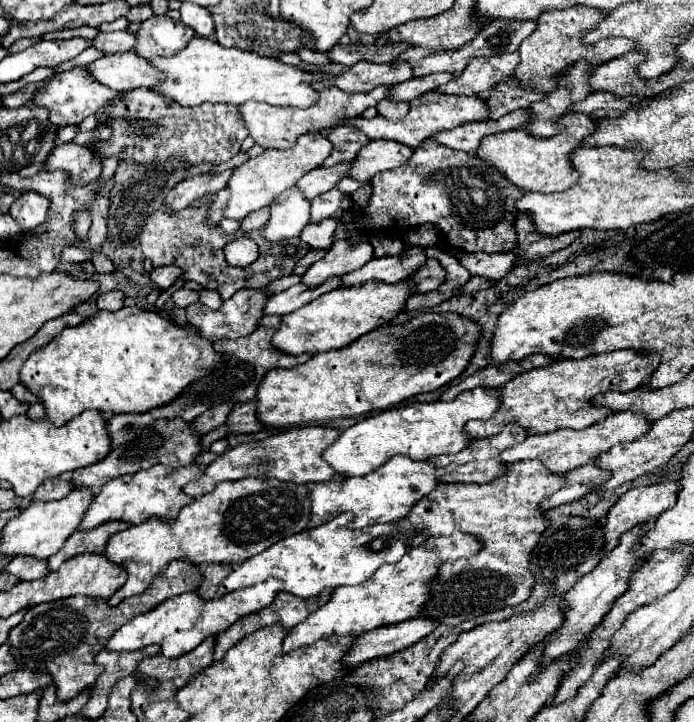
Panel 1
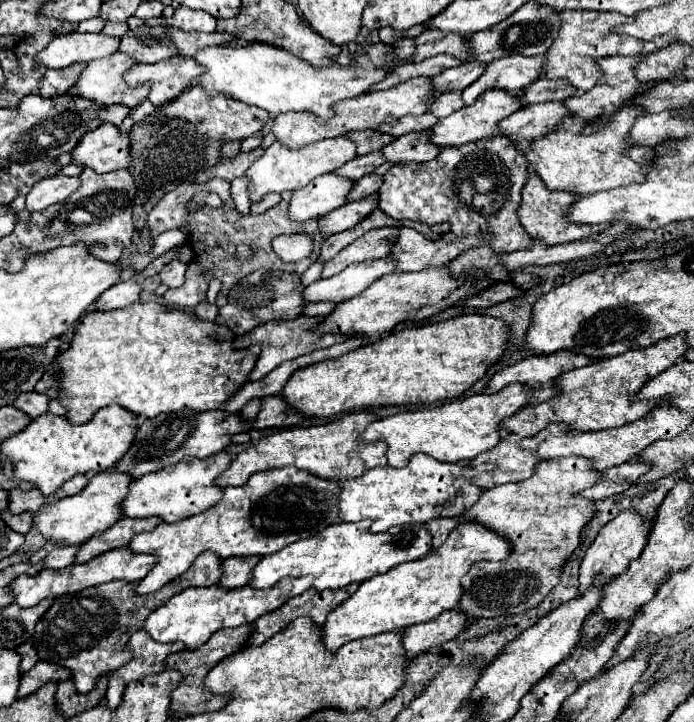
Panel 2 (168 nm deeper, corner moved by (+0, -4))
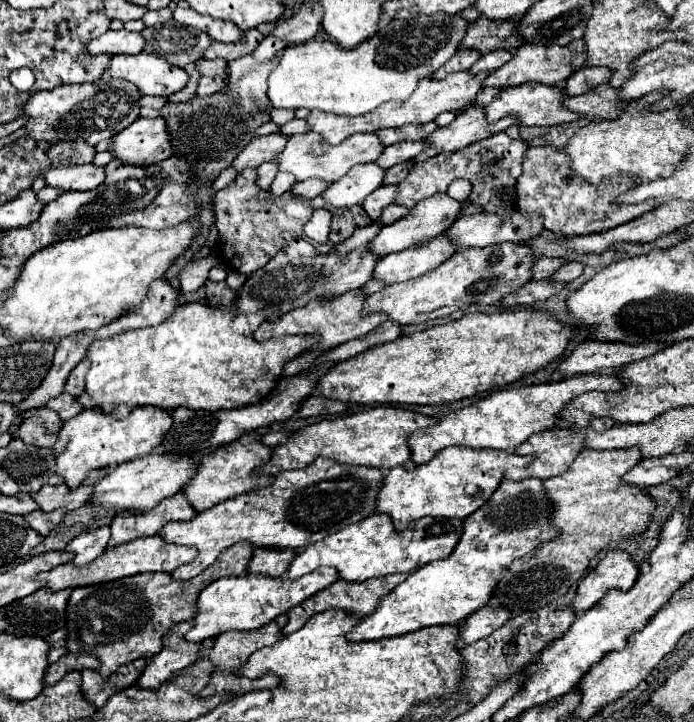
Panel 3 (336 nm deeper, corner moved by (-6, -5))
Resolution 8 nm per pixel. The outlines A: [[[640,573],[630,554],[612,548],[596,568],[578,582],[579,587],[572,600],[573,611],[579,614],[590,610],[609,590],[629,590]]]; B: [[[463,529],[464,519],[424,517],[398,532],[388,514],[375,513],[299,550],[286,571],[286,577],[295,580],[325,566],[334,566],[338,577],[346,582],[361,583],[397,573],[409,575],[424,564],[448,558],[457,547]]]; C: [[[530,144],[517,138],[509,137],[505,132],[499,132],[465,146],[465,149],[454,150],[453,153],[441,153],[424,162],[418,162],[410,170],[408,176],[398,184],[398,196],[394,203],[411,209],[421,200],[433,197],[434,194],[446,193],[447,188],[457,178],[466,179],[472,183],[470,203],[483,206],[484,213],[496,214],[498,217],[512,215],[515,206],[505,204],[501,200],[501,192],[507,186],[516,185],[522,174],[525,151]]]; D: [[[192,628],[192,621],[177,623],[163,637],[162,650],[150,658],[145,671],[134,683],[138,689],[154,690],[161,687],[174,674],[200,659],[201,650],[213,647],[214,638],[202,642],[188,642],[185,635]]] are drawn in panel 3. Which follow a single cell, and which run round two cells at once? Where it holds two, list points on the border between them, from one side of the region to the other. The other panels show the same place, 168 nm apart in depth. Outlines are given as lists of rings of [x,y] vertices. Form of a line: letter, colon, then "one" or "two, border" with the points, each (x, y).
A: one
B: one
C: one
D: one

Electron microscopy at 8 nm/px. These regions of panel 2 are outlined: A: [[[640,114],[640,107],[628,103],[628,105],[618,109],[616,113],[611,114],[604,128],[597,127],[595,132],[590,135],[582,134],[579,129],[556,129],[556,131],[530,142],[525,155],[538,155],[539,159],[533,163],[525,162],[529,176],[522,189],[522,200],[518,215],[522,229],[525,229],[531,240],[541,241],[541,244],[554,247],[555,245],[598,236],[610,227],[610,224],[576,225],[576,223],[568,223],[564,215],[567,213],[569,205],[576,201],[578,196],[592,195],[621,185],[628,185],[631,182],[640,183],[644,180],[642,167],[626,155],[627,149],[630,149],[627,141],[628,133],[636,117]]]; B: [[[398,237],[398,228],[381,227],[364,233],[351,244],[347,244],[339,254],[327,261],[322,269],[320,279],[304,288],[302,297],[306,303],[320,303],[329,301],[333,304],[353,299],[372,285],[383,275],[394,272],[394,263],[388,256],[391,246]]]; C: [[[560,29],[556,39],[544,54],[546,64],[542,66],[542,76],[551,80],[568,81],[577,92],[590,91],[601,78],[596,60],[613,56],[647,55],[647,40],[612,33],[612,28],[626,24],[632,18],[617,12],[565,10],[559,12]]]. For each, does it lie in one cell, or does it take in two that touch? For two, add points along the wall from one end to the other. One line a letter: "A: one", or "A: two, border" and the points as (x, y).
A: two, border (529, 175), (537, 175), (550, 190), (575, 192), (578, 195)
B: two, border (387, 258), (354, 262), (348, 264), (333, 276), (320, 278)
C: one

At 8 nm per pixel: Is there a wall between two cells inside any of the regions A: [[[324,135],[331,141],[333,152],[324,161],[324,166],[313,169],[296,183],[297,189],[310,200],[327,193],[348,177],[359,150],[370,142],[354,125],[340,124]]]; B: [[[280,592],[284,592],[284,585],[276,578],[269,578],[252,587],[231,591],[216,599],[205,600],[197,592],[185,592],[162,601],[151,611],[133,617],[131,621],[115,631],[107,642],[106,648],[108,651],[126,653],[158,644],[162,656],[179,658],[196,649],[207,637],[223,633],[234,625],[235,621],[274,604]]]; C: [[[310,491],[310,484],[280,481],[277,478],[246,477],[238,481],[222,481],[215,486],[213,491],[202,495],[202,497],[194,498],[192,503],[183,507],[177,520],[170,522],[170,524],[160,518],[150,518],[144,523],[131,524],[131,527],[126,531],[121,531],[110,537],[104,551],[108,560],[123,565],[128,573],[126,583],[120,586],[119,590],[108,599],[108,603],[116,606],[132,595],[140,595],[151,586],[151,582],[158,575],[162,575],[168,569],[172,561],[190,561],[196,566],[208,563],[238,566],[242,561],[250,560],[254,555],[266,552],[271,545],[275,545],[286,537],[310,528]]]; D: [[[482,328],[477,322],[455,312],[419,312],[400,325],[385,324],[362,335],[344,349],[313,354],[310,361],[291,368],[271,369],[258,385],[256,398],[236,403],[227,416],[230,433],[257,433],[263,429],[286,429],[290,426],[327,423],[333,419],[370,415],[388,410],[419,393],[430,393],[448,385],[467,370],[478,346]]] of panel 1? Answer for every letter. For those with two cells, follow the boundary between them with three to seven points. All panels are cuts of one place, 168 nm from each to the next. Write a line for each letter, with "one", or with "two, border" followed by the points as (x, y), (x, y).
A: two, border (351, 162), (342, 161), (324, 166)
B: one
C: one
D: two, border (256, 398), (256, 416), (266, 426)

